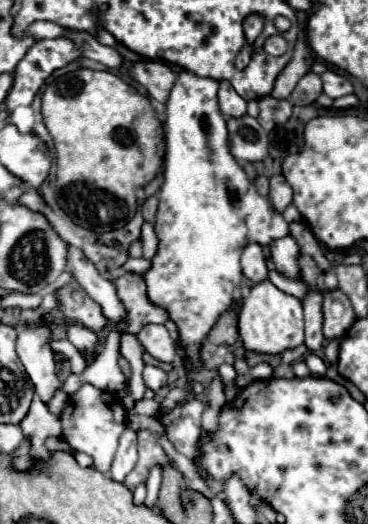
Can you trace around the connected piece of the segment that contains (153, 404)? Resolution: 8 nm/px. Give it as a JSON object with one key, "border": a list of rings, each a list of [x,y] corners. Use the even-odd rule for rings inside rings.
{"border":[[[142,398],[142,400],[136,400],[134,402],[134,412],[136,414],[144,414],[144,416],[156,416],[158,412],[158,402],[156,400],[148,400],[148,398]]]}

